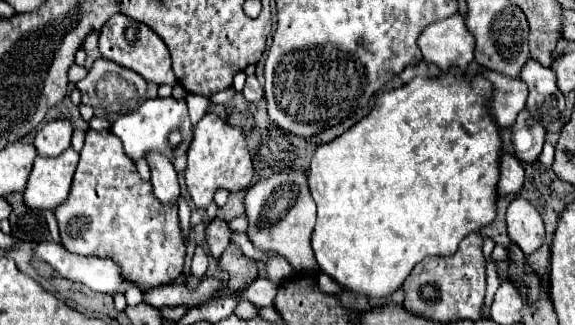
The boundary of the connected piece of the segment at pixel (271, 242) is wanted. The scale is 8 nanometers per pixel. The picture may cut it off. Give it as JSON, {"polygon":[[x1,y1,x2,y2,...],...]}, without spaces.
{"polygon":[[285,170,273,174,267,180,257,182,245,190,245,216,247,216,247,236,255,248,283,256,295,272,313,272,315,258,311,250,311,232,315,226,315,206,309,194,307,176,299,170]]}

